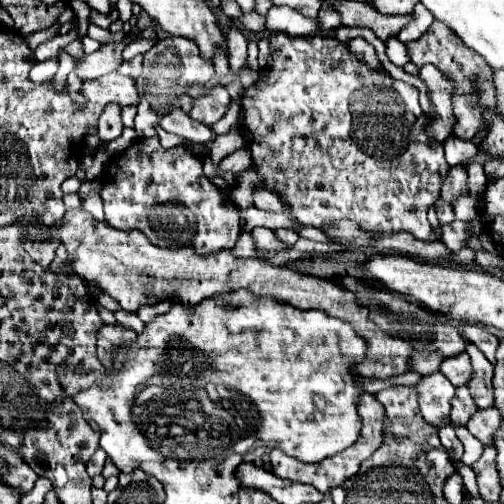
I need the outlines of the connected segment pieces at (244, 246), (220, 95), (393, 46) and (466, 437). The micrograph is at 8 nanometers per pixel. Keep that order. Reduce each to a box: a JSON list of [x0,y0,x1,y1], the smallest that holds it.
[[231,232,256,258],[189,86,231,126],[385,36,409,66],[455,426,483,466]]

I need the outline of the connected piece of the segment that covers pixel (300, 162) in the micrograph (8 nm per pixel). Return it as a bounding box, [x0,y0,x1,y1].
[231,32,449,242]

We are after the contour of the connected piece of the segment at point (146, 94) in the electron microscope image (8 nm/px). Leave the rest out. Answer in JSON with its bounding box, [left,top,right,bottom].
[135,36,213,138]

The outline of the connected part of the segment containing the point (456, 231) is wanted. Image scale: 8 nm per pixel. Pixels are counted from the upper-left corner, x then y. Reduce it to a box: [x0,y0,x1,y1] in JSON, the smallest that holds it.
[441,220,471,252]

